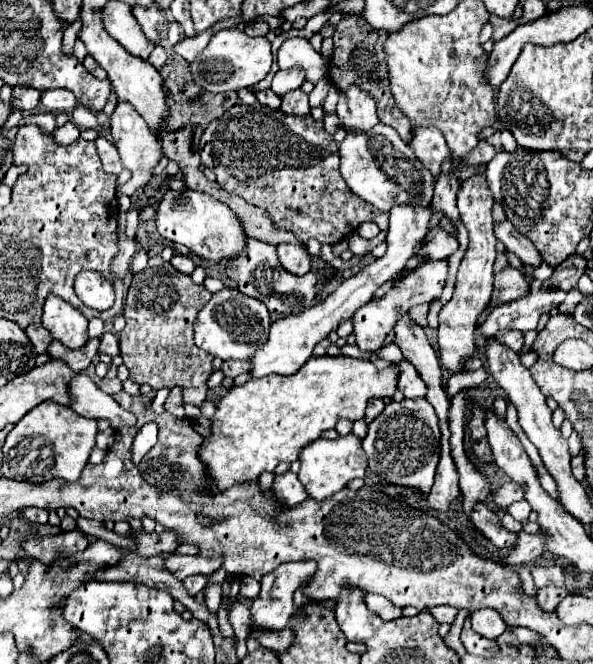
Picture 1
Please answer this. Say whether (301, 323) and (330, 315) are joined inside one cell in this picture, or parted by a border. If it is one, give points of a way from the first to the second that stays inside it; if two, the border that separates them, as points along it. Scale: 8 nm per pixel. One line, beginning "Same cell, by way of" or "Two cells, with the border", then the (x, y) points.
Same cell, by way of (316, 317)

